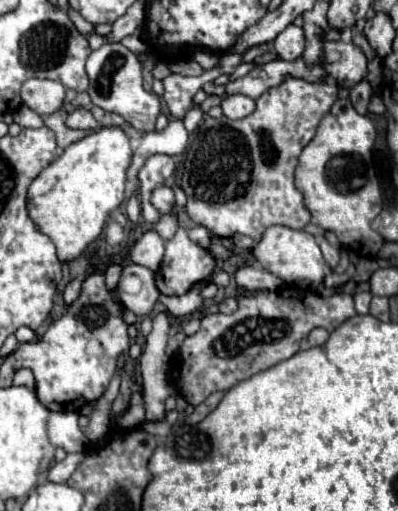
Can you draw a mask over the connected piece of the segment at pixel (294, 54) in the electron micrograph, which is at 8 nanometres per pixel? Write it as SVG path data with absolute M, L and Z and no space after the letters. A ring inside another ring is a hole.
M289 25L285 31L281 31L277 35L277 39L273 41L273 47L275 47L275 53L285 61L299 59L303 55L303 51L305 51L303 29L295 27L295 25Z

